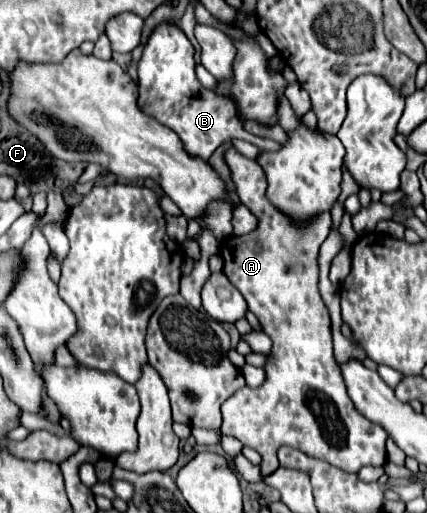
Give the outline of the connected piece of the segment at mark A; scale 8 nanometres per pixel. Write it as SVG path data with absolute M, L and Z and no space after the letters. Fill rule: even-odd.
M233 146L225 150L225 162L231 170L231 180L235 182L239 200L257 214L257 228L243 236L231 236L221 244L221 258L223 258L223 272L227 274L229 282L245 296L249 310L257 316L263 326L263 332L273 340L273 350L265 362L265 382L257 388L241 388L233 394L223 406L223 426L221 434L231 434L233 438L241 440L245 446L257 450L261 454L261 474L269 476L279 468L277 450L281 446L293 446L299 450L309 450L313 458L325 460L345 472L357 472L363 466L383 466L387 462L385 440L387 432L381 430L375 422L369 422L365 416L357 414L353 402L349 402L349 394L345 390L339 364L333 356L333 342L331 342L331 320L329 312L319 296L317 290L317 252L323 240L329 236L331 230L331 216L321 214L313 226L297 226L285 218L267 198L265 198L265 174L261 166L239 154Z

